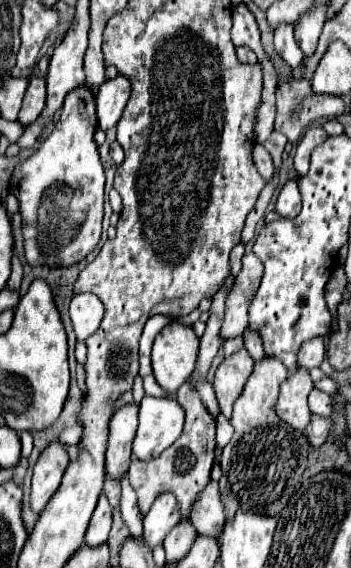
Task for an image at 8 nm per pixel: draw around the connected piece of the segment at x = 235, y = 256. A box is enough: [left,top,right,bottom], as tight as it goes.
[230,242,244,276]

